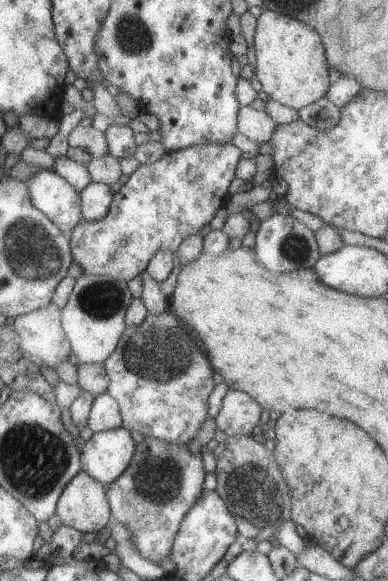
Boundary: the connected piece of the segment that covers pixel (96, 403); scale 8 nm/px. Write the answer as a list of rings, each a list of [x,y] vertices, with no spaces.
[[[106,390],[93,398],[88,414],[87,426],[93,433],[122,426],[118,404]]]

